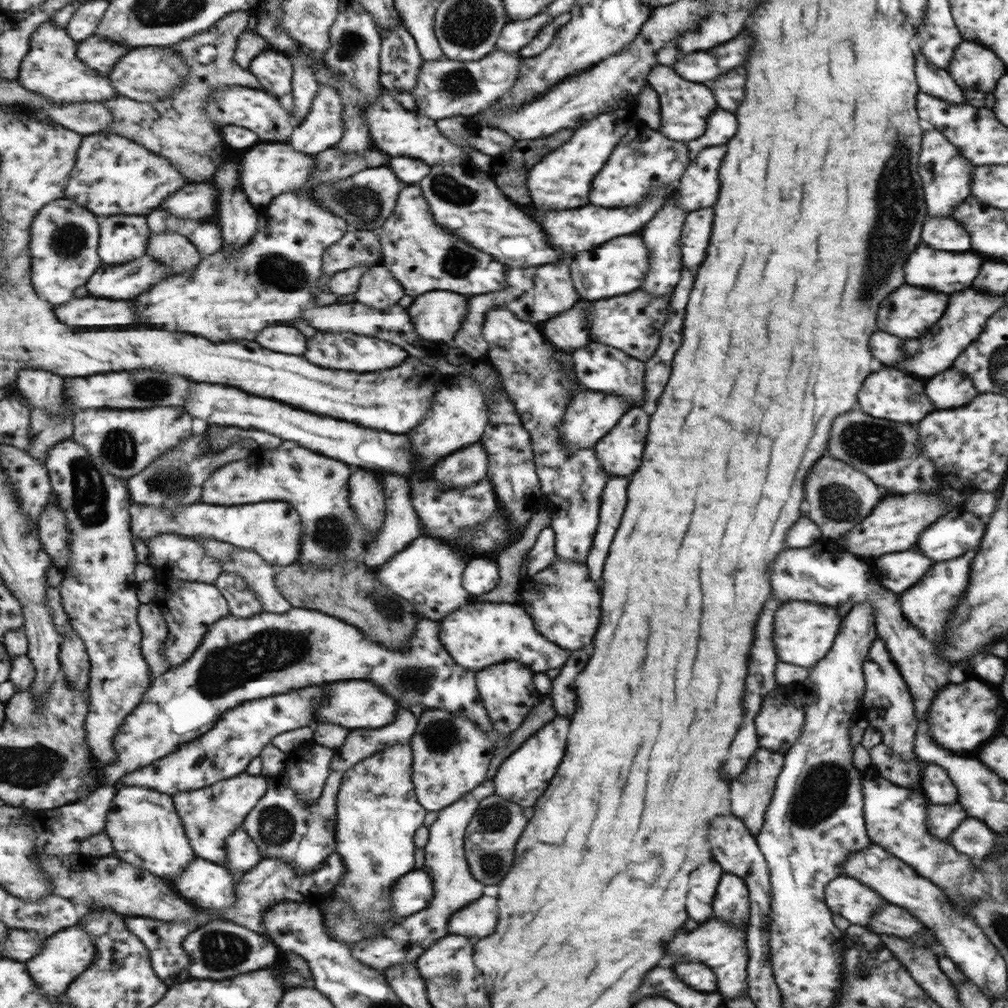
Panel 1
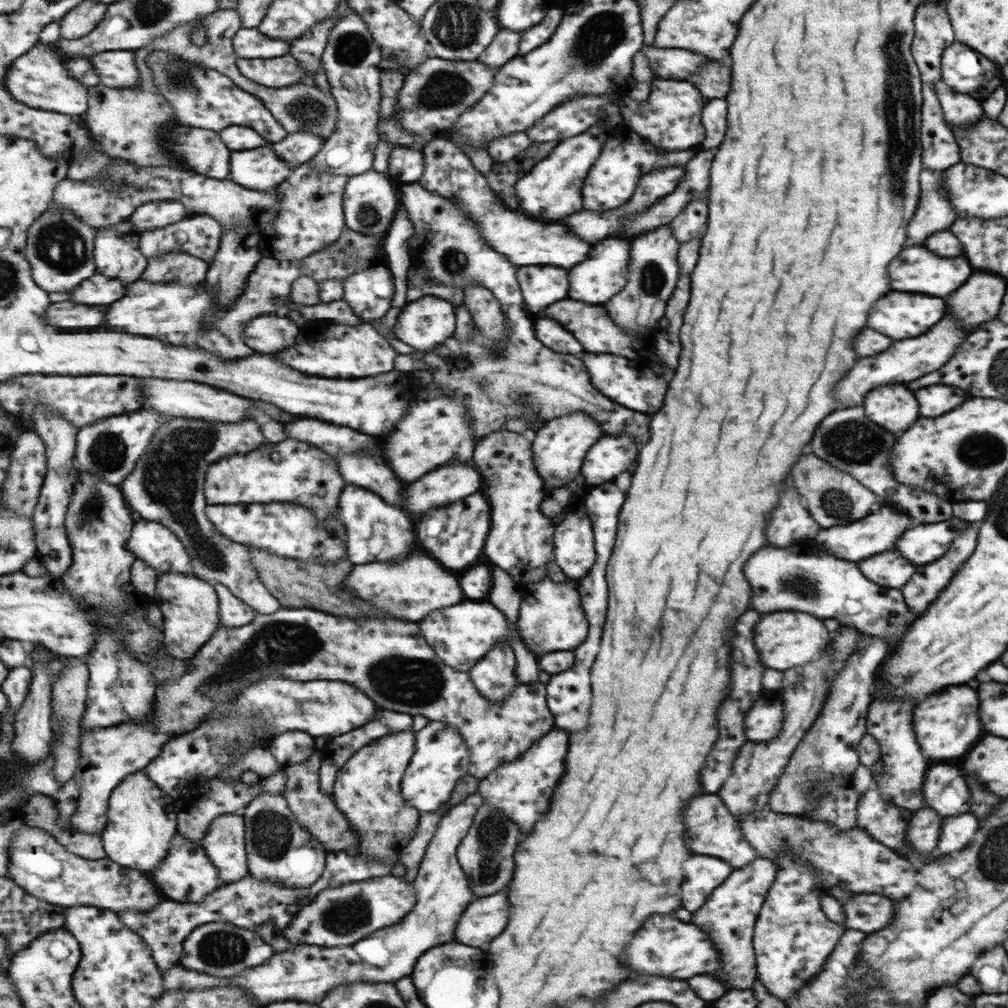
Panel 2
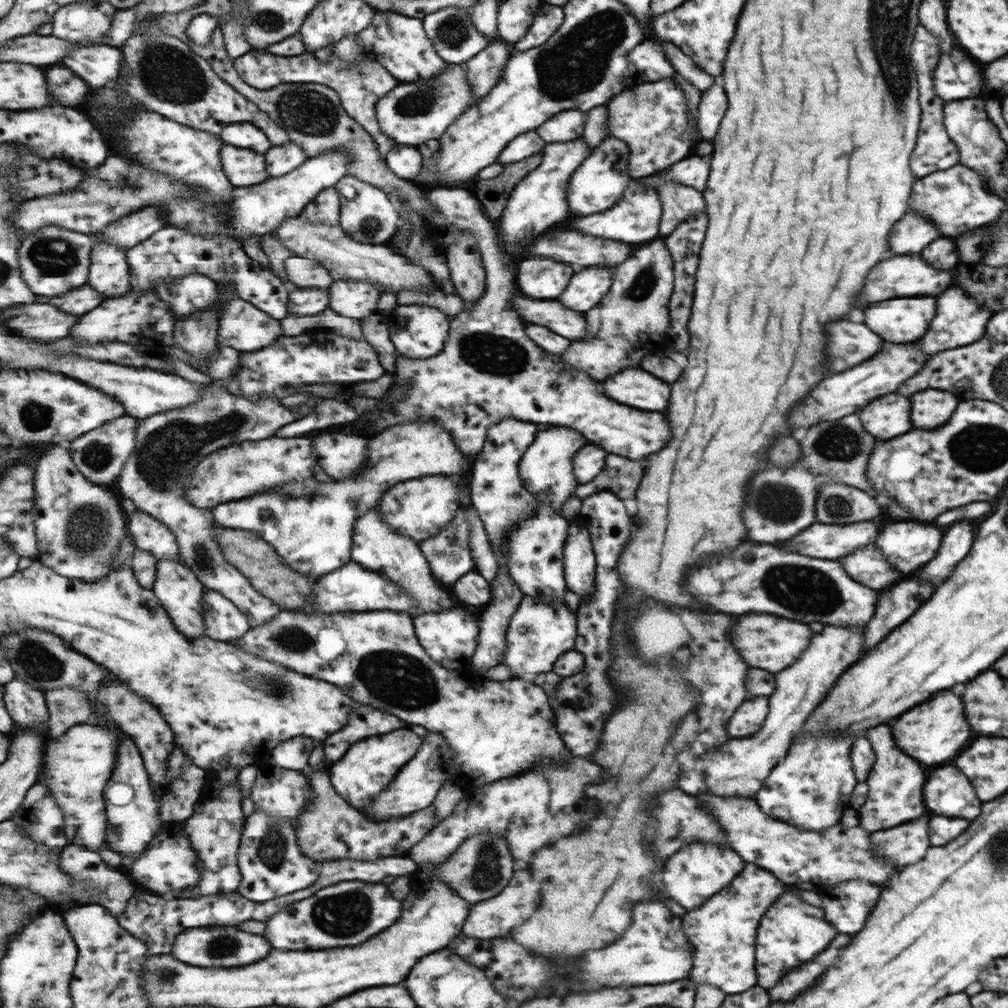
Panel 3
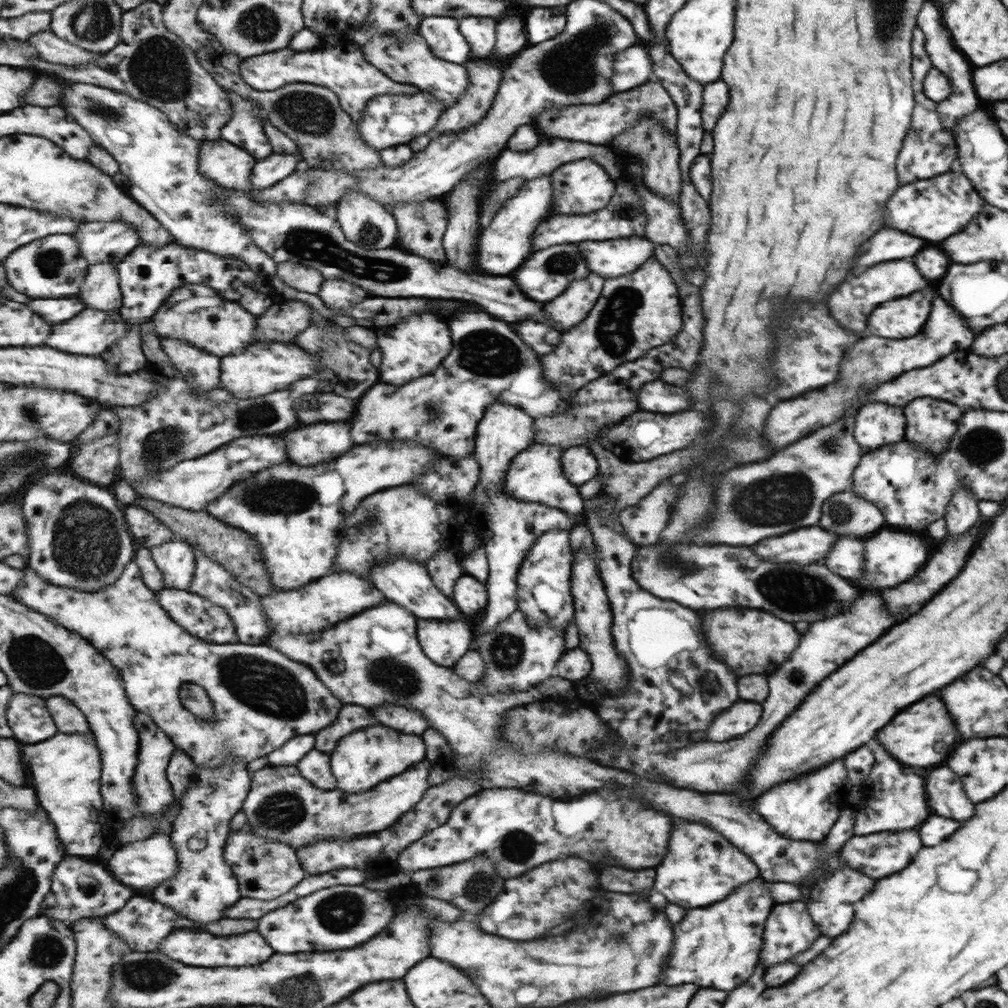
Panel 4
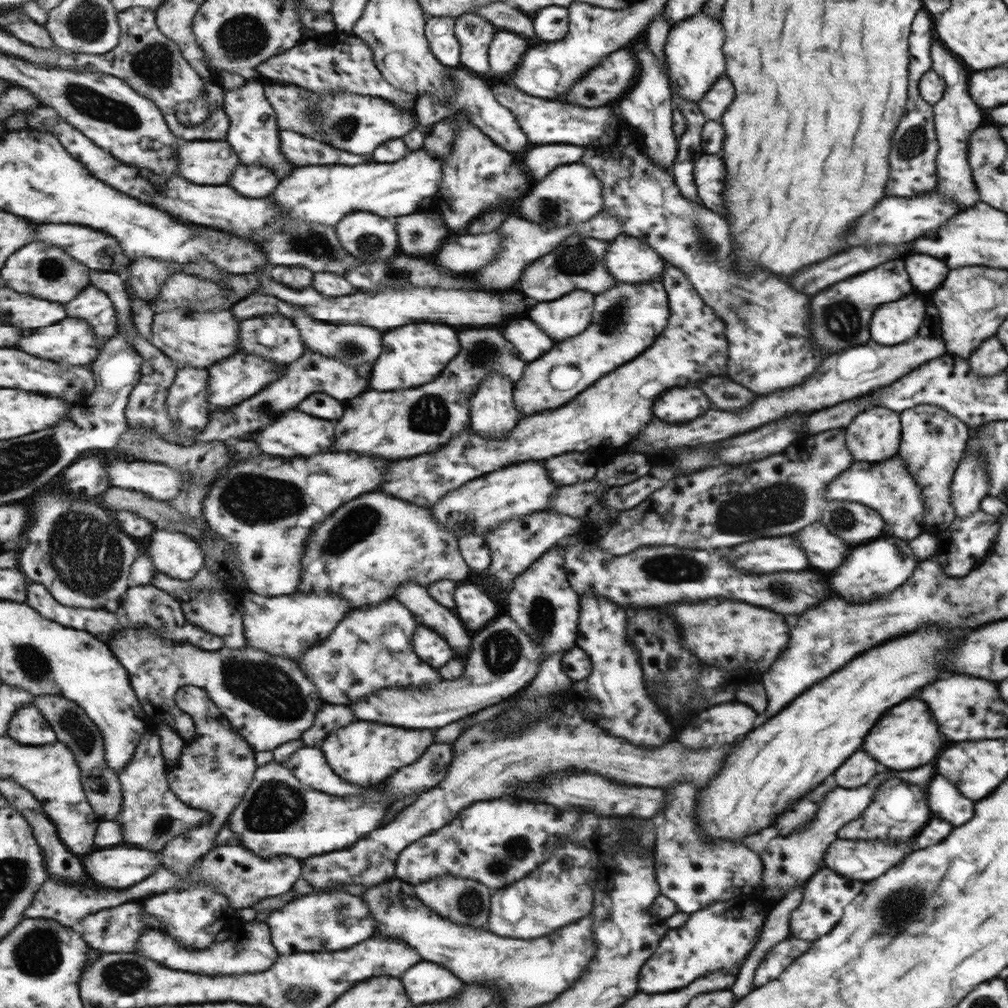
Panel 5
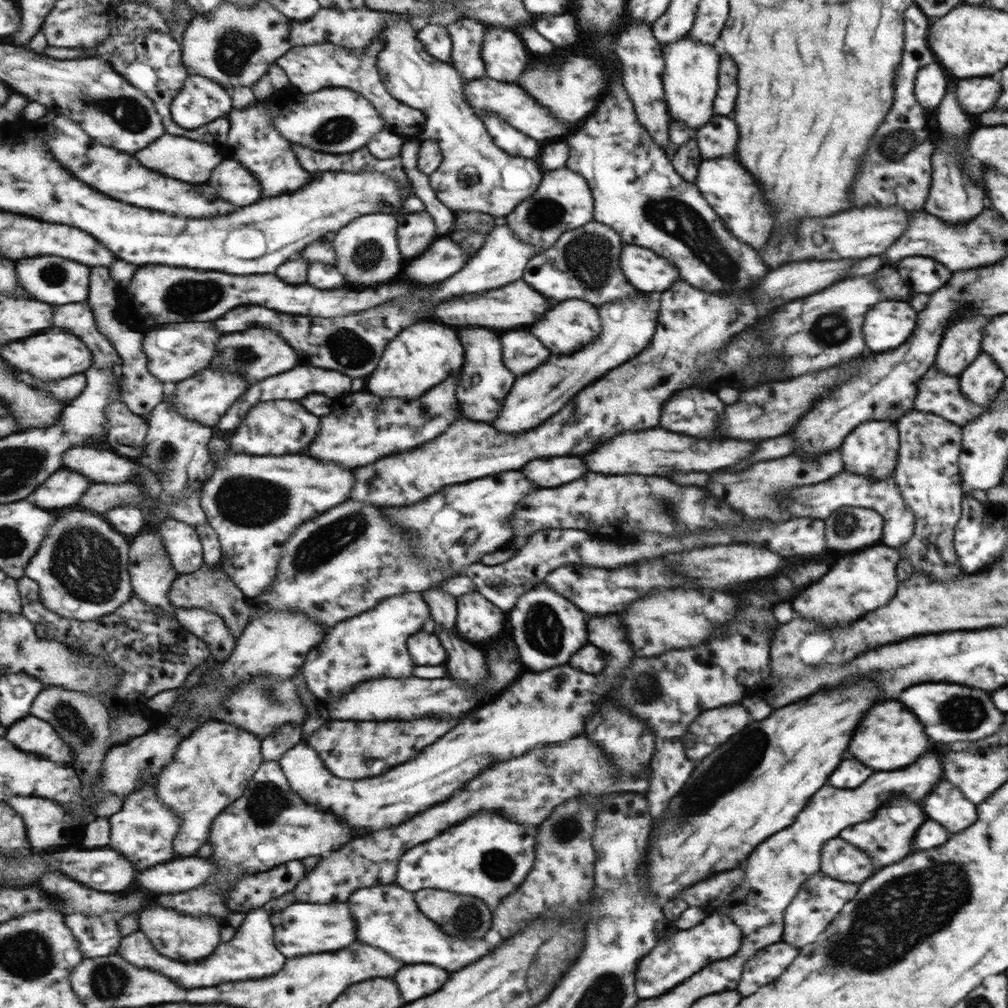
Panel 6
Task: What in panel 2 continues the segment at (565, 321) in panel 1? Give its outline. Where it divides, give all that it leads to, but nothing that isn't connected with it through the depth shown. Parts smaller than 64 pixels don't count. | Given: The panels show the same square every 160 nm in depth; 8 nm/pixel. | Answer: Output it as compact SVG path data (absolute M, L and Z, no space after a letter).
M541 318L537 320L533 327L537 340L541 340L541 344L549 344L549 348L553 352L567 352L567 354L577 354L581 352L581 344L575 340L576 337L571 336L567 328L561 328L557 322Z

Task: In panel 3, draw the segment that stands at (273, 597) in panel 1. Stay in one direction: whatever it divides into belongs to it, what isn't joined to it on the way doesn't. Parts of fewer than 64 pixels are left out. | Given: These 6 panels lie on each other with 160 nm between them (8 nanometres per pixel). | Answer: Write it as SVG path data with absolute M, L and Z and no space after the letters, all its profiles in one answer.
M223 381L200 385L200 392L200 399L191 406L139 419L136 451L120 474L119 490L123 492L120 498L130 499L137 509L168 525L178 538L180 559L192 568L207 590L220 592L234 602L247 615L252 627L261 626L285 609L260 593L239 568L225 559L222 546L214 535L216 525L211 512L193 506L184 496L193 482L193 464L197 466L201 458L237 442L271 438L283 426L295 422L295 414L291 414L277 398L251 402L233 396Z

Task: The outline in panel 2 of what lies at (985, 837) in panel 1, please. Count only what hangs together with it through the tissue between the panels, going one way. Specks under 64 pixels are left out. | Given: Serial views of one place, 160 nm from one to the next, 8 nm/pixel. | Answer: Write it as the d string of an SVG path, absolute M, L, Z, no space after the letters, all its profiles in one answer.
M971 814L945 818L945 828L941 828L941 840L937 840L937 848L941 854L961 850L977 830L977 818Z

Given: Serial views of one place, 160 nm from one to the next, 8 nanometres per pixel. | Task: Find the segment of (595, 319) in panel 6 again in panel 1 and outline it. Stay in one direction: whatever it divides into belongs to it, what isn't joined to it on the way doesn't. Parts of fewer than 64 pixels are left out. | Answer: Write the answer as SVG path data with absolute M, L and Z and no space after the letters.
M638 233L609 240L591 252L579 252L569 262L573 268L573 284L577 284L577 294L583 300L601 300L611 296L624 295L635 291L644 282L644 272L648 270L648 252Z

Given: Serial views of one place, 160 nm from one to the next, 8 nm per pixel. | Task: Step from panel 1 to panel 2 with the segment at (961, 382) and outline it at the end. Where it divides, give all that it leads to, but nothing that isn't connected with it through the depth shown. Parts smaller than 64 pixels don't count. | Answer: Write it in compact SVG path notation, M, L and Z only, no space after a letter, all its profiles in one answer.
M935 384L917 390L917 400L921 400L920 418L935 418L939 414L949 412L951 408L959 406L963 402L965 394L957 388Z

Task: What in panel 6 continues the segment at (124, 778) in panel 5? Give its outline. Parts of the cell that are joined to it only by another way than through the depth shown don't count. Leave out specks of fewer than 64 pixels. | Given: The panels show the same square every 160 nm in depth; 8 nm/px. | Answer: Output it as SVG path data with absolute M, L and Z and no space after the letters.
M154 776L141 779L138 790L124 799L124 808L110 818L111 848L123 852L137 870L147 870L157 864L169 862L175 858L175 840L183 819L170 806L163 804L157 796L157 779Z

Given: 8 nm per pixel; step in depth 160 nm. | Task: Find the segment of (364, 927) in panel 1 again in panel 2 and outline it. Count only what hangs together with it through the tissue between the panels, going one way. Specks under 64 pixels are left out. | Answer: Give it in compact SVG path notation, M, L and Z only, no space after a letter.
M397 732L383 736L381 744L375 740L373 744L361 748L339 770L333 792L336 803L349 817L353 830L360 834L360 846L353 854L395 864L401 863L400 856L408 853L422 812L406 803L401 783L415 754L416 732Z

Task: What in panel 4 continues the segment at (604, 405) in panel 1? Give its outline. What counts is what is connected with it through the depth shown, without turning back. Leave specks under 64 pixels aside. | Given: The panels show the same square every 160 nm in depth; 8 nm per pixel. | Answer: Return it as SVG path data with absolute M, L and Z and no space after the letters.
M535 445L513 456L513 464L508 464L505 480L501 482L503 495L512 496L515 500L541 503L570 515L583 512L583 500L579 497L577 486L569 482L567 477L561 476L559 458L563 451L559 447Z

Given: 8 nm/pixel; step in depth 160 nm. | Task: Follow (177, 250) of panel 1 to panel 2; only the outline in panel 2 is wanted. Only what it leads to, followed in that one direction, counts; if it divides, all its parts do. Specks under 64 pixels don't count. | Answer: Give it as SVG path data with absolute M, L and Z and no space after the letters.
M184 251L168 252L162 256L154 256L149 258L149 266L142 275L142 279L149 282L187 282L189 286L198 286L207 279L207 271L210 269L210 263L197 258L193 254L187 254Z

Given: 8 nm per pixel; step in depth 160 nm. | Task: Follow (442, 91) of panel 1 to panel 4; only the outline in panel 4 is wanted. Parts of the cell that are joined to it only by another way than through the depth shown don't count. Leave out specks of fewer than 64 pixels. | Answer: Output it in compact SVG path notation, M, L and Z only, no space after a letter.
M427 92L379 95L367 103L362 121L355 122L355 125L367 144L382 151L384 148L396 147L398 144L409 144L415 138L428 134L436 118L439 118L444 110L444 104L436 100L436 97L429 96Z

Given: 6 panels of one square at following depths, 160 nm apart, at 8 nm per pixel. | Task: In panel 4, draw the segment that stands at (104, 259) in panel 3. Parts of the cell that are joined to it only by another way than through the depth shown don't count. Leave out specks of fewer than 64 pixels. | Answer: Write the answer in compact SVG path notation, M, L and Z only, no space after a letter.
M93 264L85 278L81 300L89 308L117 312L124 306L119 272L115 264Z

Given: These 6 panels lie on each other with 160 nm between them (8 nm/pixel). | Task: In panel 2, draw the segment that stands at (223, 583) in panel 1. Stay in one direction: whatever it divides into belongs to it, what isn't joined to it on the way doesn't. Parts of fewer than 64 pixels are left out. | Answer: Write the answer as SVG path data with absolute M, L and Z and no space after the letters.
M214 584L220 597L220 617L222 626L239 627L251 624L258 615L254 608L248 606L241 598L235 596L224 584Z

